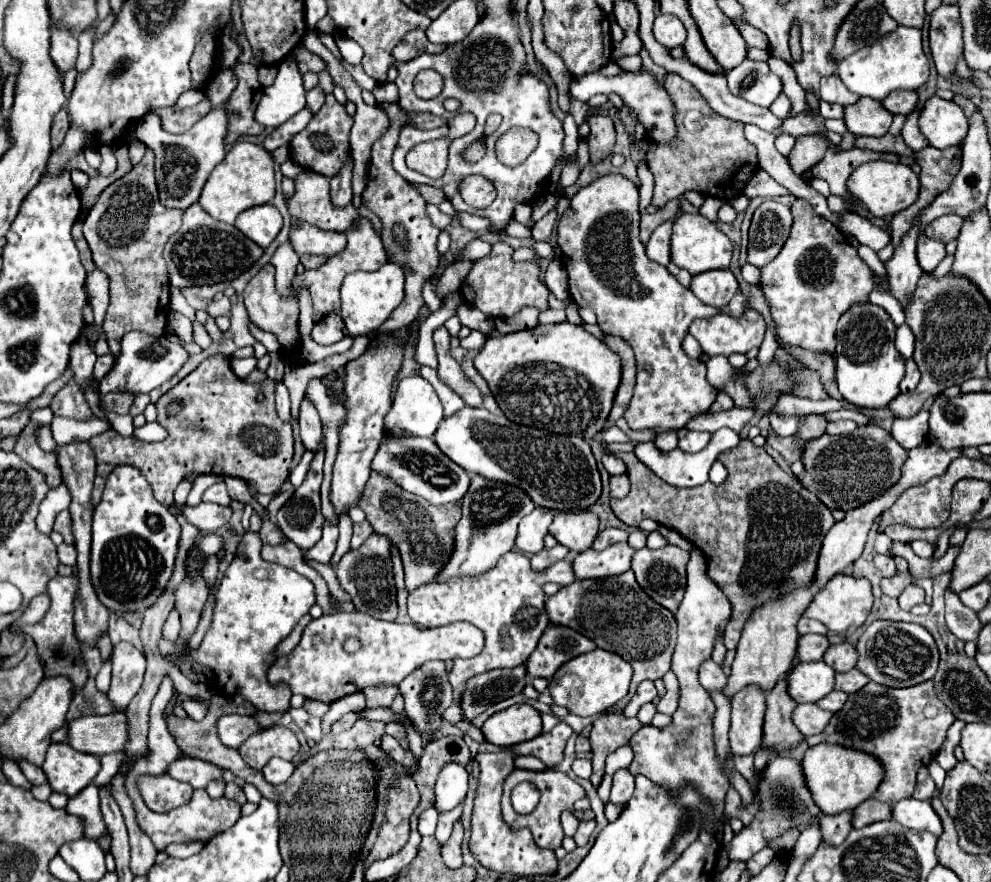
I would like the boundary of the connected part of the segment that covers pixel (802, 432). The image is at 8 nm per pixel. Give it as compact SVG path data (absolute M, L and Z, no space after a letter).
M806 414L800 420L800 428L798 428L796 438L802 442L802 450L806 448L806 444L810 440L816 440L826 434L826 424L828 424L828 418L824 414Z

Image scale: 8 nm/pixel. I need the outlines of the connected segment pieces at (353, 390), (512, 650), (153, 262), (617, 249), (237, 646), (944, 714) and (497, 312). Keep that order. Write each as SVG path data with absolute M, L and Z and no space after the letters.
M378 334L380 346L374 350L366 350L360 358L348 362L344 366L344 408L346 418L340 424L340 444L338 454L334 462L334 478L330 486L330 500L336 506L336 514L344 510L344 506L354 506L360 498L364 484L370 476L370 464L376 456L376 450L380 448L384 440L384 416L392 408L390 400L390 388L392 382L402 366L402 352L404 346L398 346L390 340L390 334Z
M508 552L502 556L500 564L488 572L488 576L480 576L480 580L450 580L444 584L424 584L410 592L408 596L408 616L414 624L422 628L444 626L446 622L464 620L474 624L484 632L486 646L484 650L470 660L454 660L452 670L448 672L448 680L454 688L454 702L444 712L444 720L456 724L464 718L462 714L462 694L466 690L466 682L472 676L484 674L494 668L514 668L528 660L534 652L540 636L548 626L548 615L545 609L546 596L542 586L546 582L558 582L566 586L574 580L572 566L566 560L552 564L542 572L534 572L530 568L530 558L524 554Z
M148 150L140 164L136 164L126 176L112 182L98 196L96 204L92 206L92 210L84 220L84 238L88 240L94 262L110 278L110 306L102 330L106 334L114 358L120 356L120 342L126 332L138 330L146 334L164 334L166 318L170 312L170 288L168 288L168 268L162 260L162 250L168 238L178 232L180 224L182 224L182 212L164 208L158 200L158 188L154 182L154 154L148 154Z
M606 174L606 176L598 178L598 180L594 180L592 184L580 188L578 194L570 200L570 208L564 212L564 216L562 216L560 222L558 222L556 242L558 242L558 246L560 246L562 252L564 252L564 254L562 254L562 264L564 264L566 272L568 272L568 284L570 284L570 296L572 296L572 300L574 300L576 304L580 304L582 308L590 308L590 310L596 314L596 318L598 318L598 326L600 326L606 334L622 338L622 340L628 342L630 348L634 350L634 358L636 358L636 386L634 386L634 396L632 396L632 400L630 400L630 404L628 404L628 410L624 412L624 418L626 418L628 426L634 428L634 430L638 430L638 428L654 428L656 432L662 432L662 430L680 430L680 428L684 428L684 424L686 424L690 418L708 412L708 408L712 406L712 402L716 400L716 394L718 394L716 388L712 388L712 386L706 382L706 366L704 366L700 360L694 360L694 358L686 356L686 352L682 350L682 340L684 340L684 336L688 334L688 326L692 324L692 320L696 320L696 318L708 318L708 316L714 316L716 312L722 312L722 310L710 308L710 306L702 304L700 300L696 300L696 296L694 296L688 288L684 288L664 266L660 266L660 264L648 260L646 248L644 248L644 244L640 242L640 236L638 236L638 234L640 234L640 212L638 212L638 188L636 188L636 184L630 182L628 178L624 178L622 174Z
M248 532L238 546L238 554L228 566L218 590L216 590L216 604L212 614L212 624L198 648L190 648L190 656L200 664L206 666L214 674L212 688L216 694L224 698L242 696L254 708L264 712L284 712L290 708L290 688L288 684L268 684L268 668L276 662L276 648L278 644L292 632L296 622L308 614L308 610L316 604L314 600L314 586L310 580L300 576L294 570L288 570L278 564L268 564L260 558L260 538L256 532Z
M928 680L924 684L916 684L912 688L884 688L876 682L868 682L862 690L848 696L844 708L832 716L832 720L828 722L824 732L806 738L806 742L808 742L808 746L816 746L822 742L824 744L840 744L844 748L862 750L862 752L874 756L876 760L880 760L880 764L884 768L884 780L880 782L880 786L872 794L872 798L896 804L896 802L912 796L914 786L916 786L918 768L922 768L934 760L934 756L938 754L938 750L946 738L946 730L952 726L954 720L956 718L952 716L952 712L936 698L932 680Z
M498 242L492 246L492 252L474 262L470 274L460 286L462 300L482 310L490 318L514 316L522 306L536 306L538 310L548 308L548 288L540 280L540 266L536 262L514 262L514 248L506 242Z

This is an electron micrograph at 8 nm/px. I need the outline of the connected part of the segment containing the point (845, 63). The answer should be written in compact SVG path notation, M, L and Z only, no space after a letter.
M898 26L872 46L854 52L838 64L838 76L846 88L858 96L884 100L892 90L916 90L928 80L928 60L922 50L922 32L918 28Z

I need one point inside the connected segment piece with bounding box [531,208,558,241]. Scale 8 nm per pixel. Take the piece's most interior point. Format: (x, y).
(543, 228)

